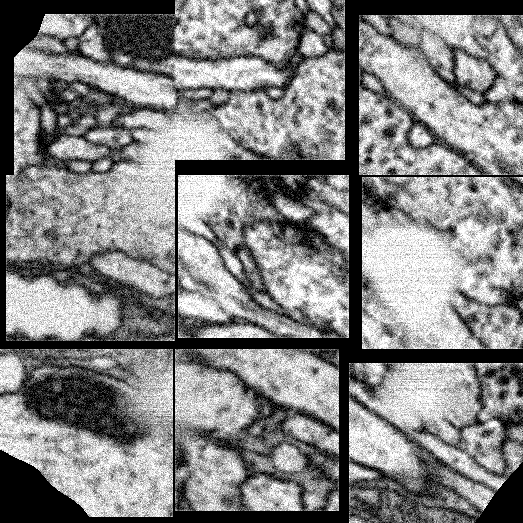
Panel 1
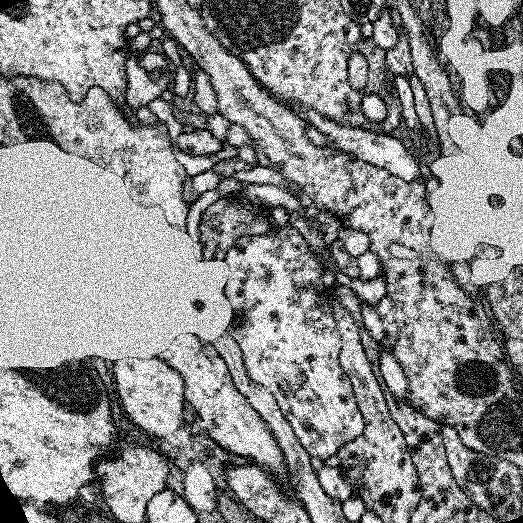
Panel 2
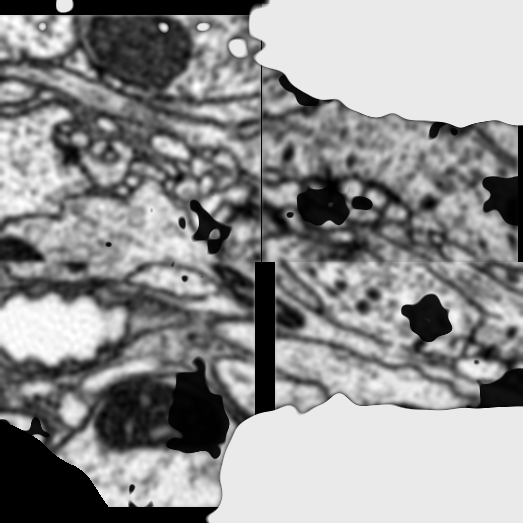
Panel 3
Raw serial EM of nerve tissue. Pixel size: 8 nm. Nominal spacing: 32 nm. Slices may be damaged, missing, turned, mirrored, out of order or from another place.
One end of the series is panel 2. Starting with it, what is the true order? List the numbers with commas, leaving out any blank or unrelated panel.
2, 3, 1

